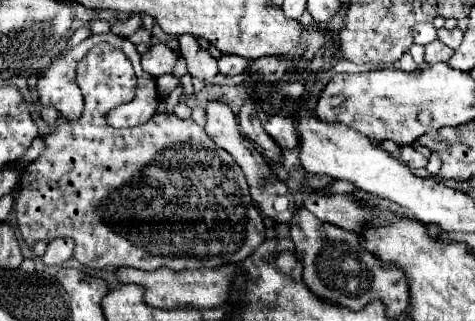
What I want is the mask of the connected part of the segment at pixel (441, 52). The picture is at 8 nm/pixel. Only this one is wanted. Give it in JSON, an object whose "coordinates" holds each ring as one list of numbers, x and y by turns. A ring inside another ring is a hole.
{"coordinates":[[433,40,431,44,425,46,425,62,429,62,429,64,447,62,453,54,455,54,455,50,445,46,441,40]]}

